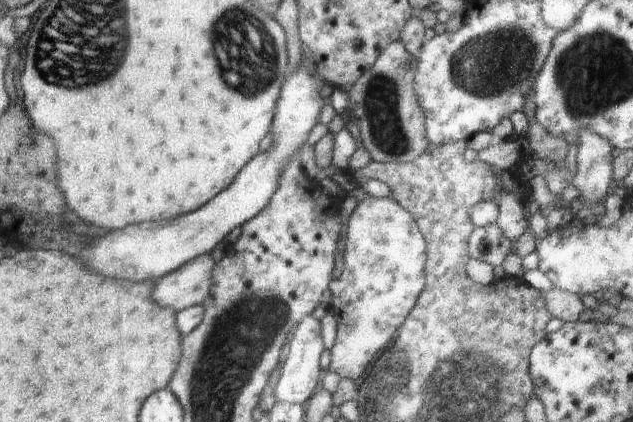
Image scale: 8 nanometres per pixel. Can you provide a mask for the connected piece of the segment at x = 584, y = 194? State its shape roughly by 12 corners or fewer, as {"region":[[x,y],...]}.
{"region":[[577,133],[573,185],[585,203],[602,201],[612,180],[612,145]]}

